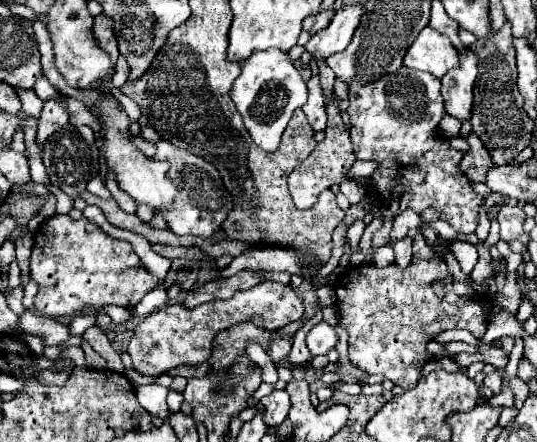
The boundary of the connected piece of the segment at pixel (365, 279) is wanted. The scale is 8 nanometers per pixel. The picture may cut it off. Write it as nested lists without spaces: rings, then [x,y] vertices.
[[[422,234],[414,236],[414,258],[408,268],[398,268],[390,264],[386,268],[378,268],[376,264],[368,264],[352,270],[336,284],[336,302],[338,302],[338,318],[340,324],[348,330],[348,356],[350,362],[366,370],[368,374],[380,374],[404,390],[416,386],[420,378],[420,368],[426,362],[426,342],[432,340],[434,334],[459,328],[470,330],[471,334],[481,339],[488,326],[488,316],[484,312],[484,302],[478,298],[460,298],[452,290],[452,274],[442,258],[434,256],[434,250],[426,244]]]

